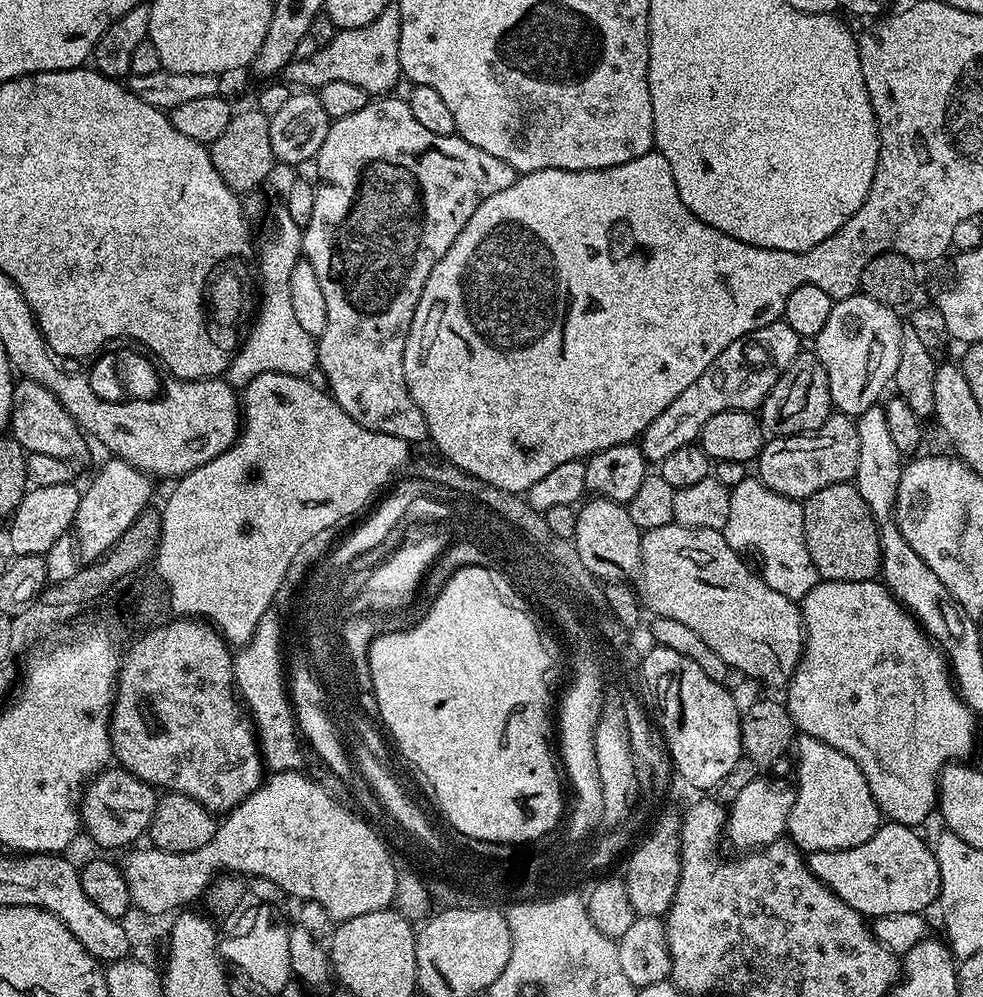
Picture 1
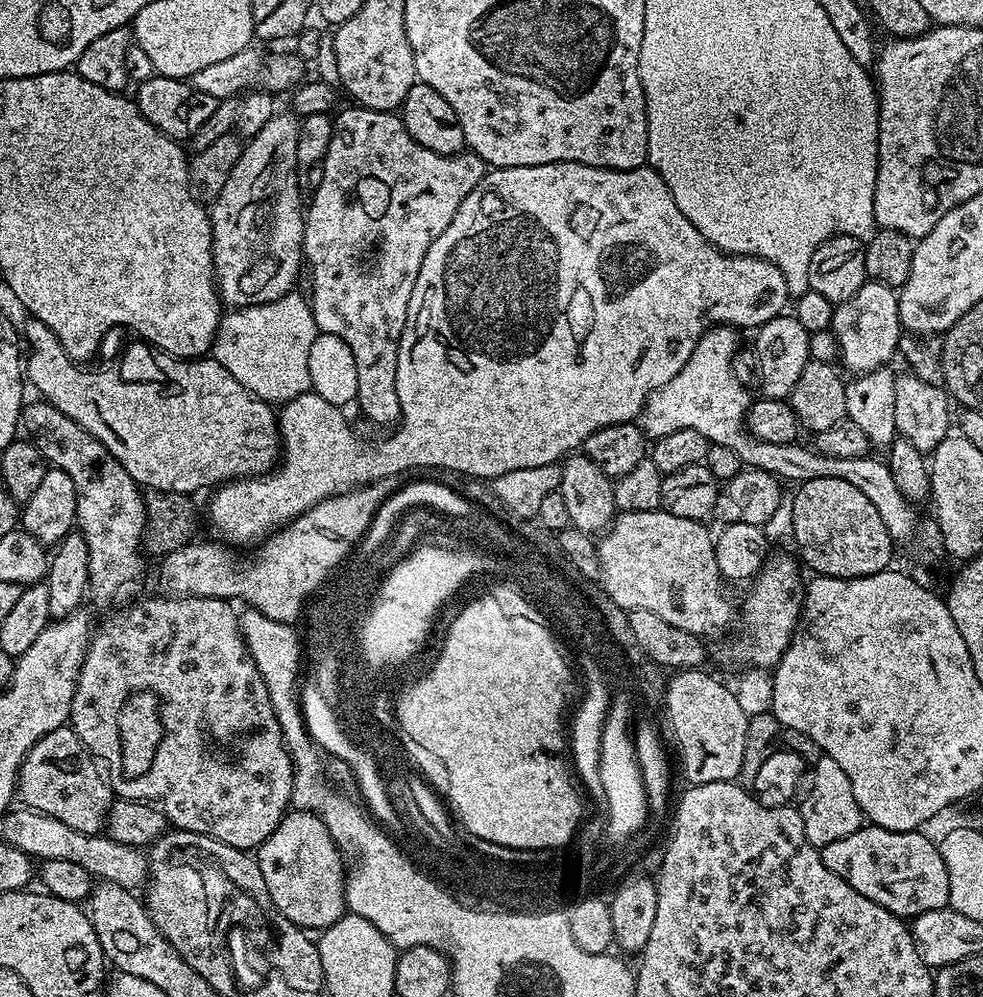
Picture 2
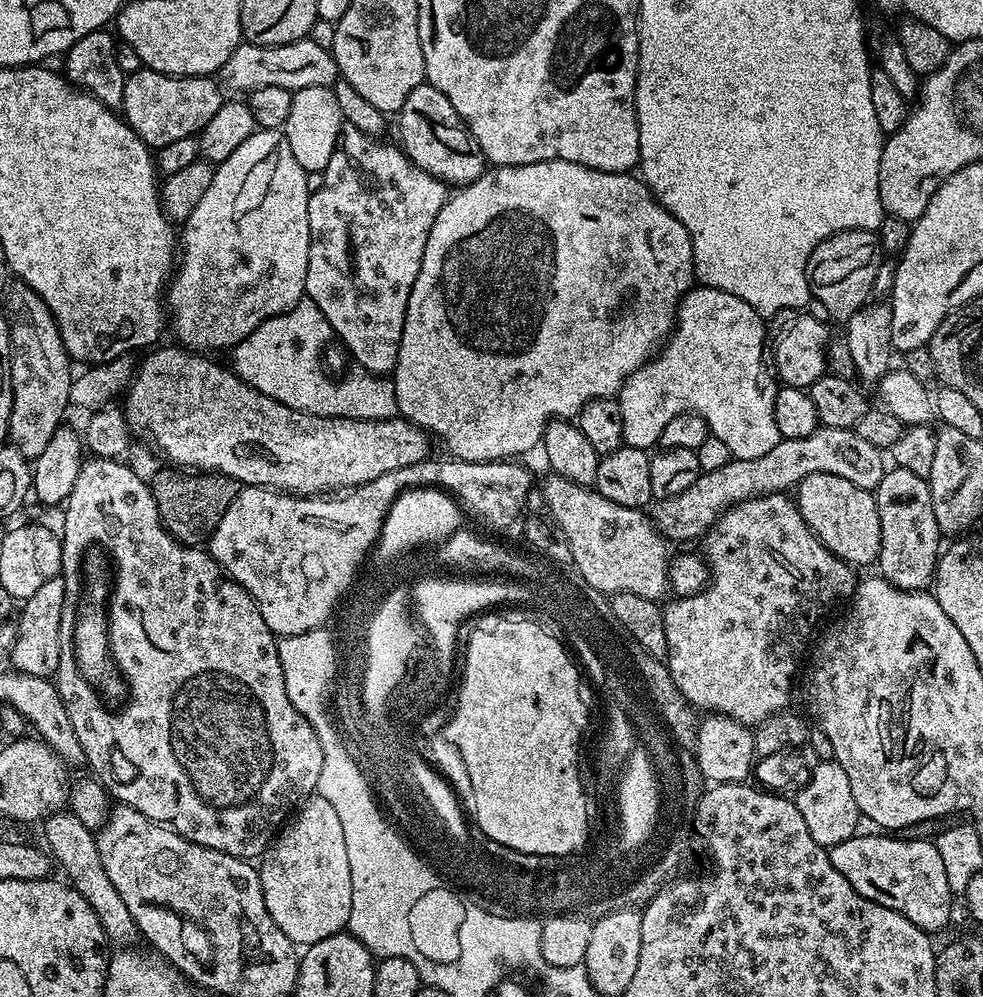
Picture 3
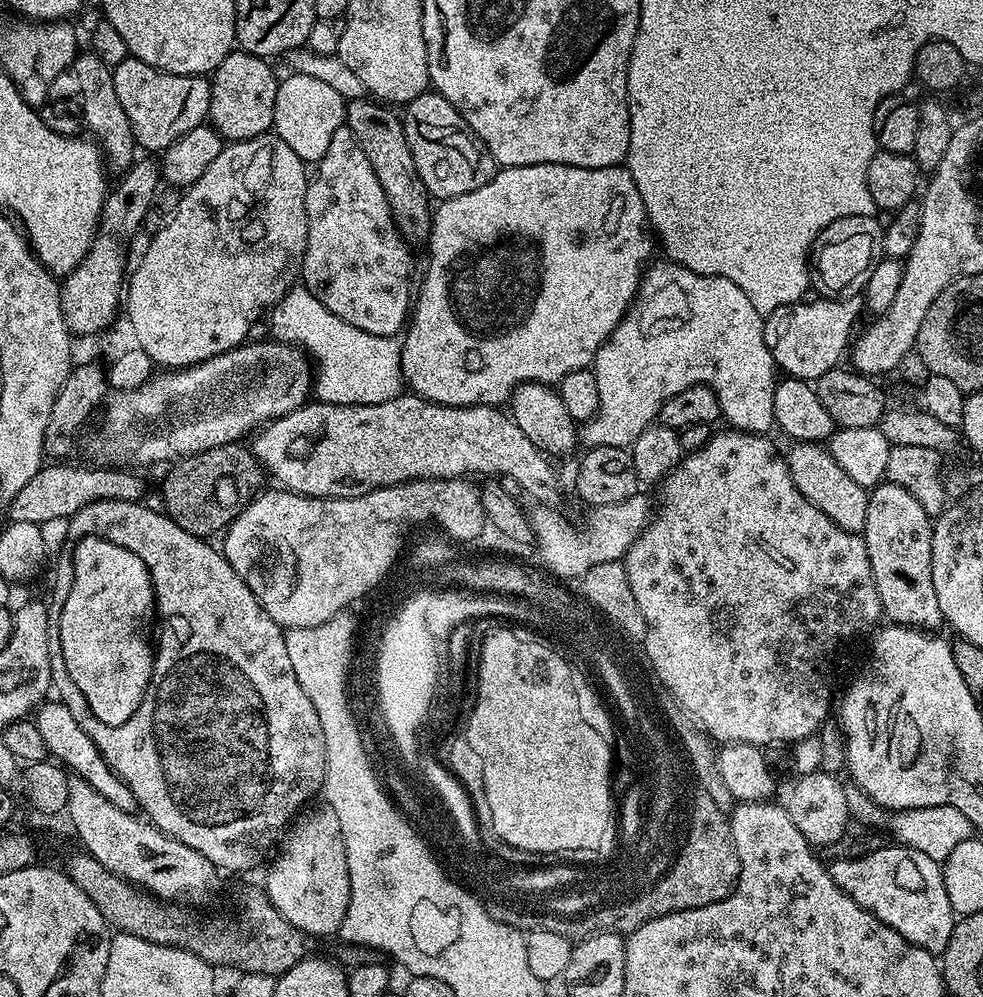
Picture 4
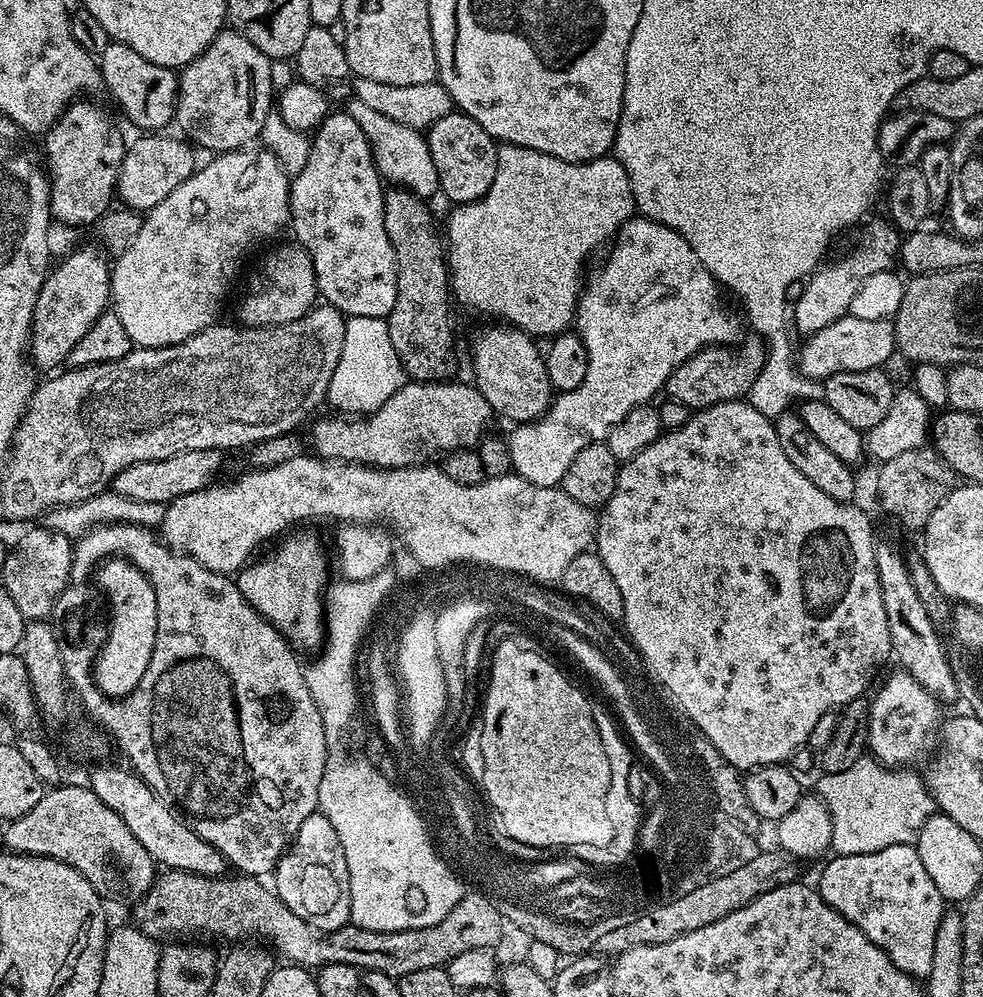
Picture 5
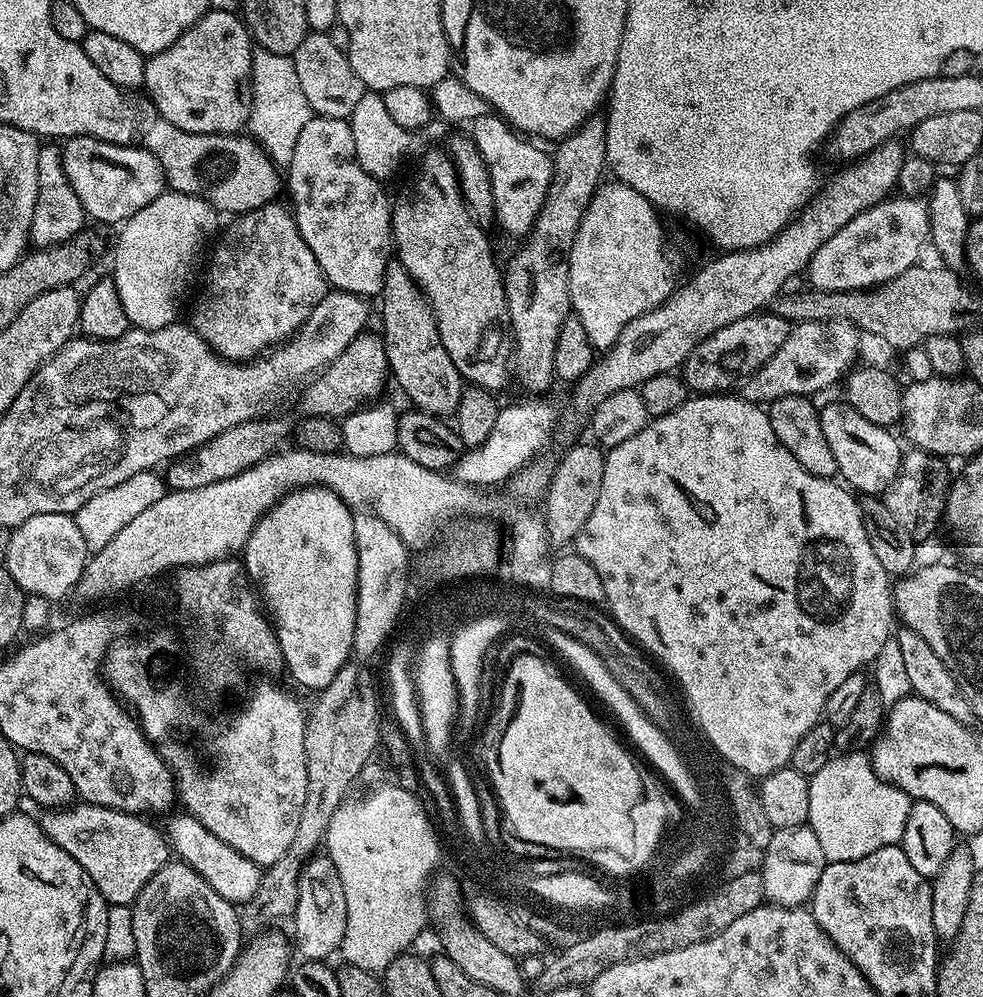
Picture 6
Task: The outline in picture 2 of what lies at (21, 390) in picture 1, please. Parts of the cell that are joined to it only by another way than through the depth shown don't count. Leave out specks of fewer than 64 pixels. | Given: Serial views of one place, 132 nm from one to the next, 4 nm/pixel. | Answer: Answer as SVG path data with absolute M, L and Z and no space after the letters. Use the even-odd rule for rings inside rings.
M25 403L22 409L22 428L27 439L36 445L45 461L61 468L74 482L76 491L76 522L90 550L88 592L96 600L112 600L120 584L132 584L144 572L142 541L144 539L144 492L130 474L78 422L66 418L53 404Z

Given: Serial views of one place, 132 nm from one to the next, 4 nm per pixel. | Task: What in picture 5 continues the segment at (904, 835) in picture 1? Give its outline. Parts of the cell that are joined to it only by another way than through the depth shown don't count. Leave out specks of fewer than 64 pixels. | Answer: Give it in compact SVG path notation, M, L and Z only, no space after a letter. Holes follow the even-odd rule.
M895 844L870 854L833 855L831 859L832 861L820 872L818 891L821 898L834 910L847 913L848 903L851 902L856 888L869 884L877 892L876 912L881 920L881 924L876 929L871 929L870 932L873 942L878 947L887 949L888 944L900 944L907 938L906 929L891 924L891 920L899 918L900 908L905 908L908 912L916 912L916 948L891 949L890 955L897 962L916 960L916 965L910 968L911 975L917 978L927 978L930 974L934 936L938 934L938 922L944 917L946 902L942 894L938 894L938 886L934 886L930 874L926 874L926 866L922 866L922 858L918 858L915 847L912 844Z

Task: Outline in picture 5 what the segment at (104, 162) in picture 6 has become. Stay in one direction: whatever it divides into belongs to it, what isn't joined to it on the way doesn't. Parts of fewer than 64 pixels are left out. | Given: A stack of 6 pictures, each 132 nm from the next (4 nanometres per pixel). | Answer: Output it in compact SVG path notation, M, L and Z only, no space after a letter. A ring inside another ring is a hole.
M144 134L133 145L127 147L119 172L117 197L121 203L139 212L147 212L162 202L173 190L192 176L198 166L195 149L185 140L164 136L168 134Z

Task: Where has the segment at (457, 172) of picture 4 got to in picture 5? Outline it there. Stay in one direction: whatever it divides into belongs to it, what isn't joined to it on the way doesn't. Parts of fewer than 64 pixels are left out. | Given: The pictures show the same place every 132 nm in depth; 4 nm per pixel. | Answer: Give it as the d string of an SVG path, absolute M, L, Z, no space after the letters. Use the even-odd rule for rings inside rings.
M459 110L446 114L446 118L438 118L438 122L426 129L426 137L438 172L439 191L453 205L469 204L480 200L490 190L490 182L494 182L496 173L497 141L492 139L474 118L465 116Z

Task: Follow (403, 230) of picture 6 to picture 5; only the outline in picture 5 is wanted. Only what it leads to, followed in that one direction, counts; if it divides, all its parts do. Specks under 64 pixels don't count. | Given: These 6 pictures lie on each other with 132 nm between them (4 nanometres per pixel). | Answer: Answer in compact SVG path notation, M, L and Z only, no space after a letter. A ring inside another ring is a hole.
M503 322L484 328L472 344L472 372L476 389L486 398L497 417L505 416L516 424L539 420L552 405L554 389L546 374L544 352L537 341L520 328Z

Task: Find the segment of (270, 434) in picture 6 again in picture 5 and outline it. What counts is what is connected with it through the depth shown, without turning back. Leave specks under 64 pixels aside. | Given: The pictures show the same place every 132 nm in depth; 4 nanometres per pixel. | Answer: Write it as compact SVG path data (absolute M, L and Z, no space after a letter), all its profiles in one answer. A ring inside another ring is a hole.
M211 448L186 450L182 454L170 454L170 458L158 458L154 462L134 462L134 466L126 466L126 470L112 479L110 488L122 498L132 499L134 502L173 504L186 494L194 494L209 487L217 479L220 456L217 449Z

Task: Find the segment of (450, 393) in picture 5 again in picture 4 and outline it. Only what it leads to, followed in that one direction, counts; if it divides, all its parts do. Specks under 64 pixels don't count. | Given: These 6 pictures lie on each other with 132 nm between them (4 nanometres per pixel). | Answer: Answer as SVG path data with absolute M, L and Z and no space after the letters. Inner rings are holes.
M401 394L390 398L390 402L377 404L309 402L263 425L251 440L252 455L263 466L265 473L280 483L277 485L302 496L337 500L361 496L375 488L383 488L385 484L404 484L408 480L459 480L510 475L523 486L525 497L533 496L536 502L544 506L561 503L560 484L552 469L553 461L538 446L534 446L534 442L530 442L522 430L518 430L507 411L489 404L455 408L423 400L415 394Z

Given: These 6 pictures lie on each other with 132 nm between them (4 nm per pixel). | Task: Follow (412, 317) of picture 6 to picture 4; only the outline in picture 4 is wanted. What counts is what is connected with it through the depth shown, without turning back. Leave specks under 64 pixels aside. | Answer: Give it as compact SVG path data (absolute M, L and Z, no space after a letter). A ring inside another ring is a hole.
M375 98L350 100L345 106L346 127L350 134L354 134L354 142L362 146L362 154L366 154L374 174L378 174L378 182L382 182L382 190L397 230L409 245L416 246L419 240L420 243L427 241L432 233L433 209L428 208L430 197L422 178L418 178L414 154L410 154L410 142L406 142L403 119L392 112L395 111L389 105Z

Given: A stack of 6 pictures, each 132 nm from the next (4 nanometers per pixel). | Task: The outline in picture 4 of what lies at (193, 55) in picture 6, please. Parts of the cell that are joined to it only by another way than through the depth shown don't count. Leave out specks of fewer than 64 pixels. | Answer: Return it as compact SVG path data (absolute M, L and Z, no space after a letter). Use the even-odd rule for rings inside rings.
M234 50L211 73L210 110L208 120L225 141L253 140L273 127L278 76L272 73L267 59Z

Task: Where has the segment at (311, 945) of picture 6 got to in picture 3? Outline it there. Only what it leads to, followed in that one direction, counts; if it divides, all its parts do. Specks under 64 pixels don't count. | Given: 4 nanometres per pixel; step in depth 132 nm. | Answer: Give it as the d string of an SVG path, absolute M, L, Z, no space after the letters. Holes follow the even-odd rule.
M313 794L300 801L294 815L268 845L259 861L258 875L270 918L295 945L322 942L322 938L347 929L352 897L350 858L346 858L342 822L326 798Z

